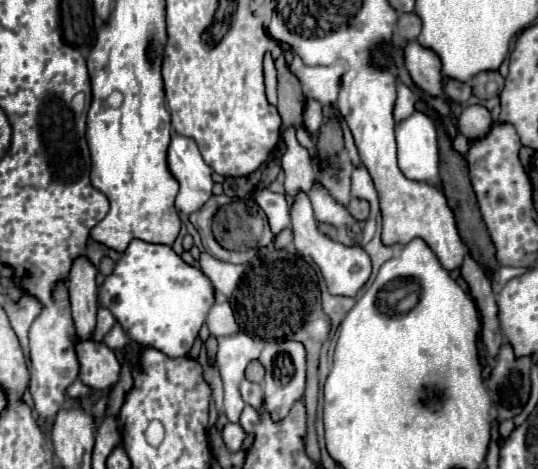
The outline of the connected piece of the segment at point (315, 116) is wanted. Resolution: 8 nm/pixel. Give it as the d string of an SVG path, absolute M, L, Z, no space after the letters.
M309 99L307 105L305 105L305 113L303 113L303 119L305 119L305 127L307 131L311 133L317 133L321 129L321 125L325 123L325 115L323 115L323 109L317 101Z

